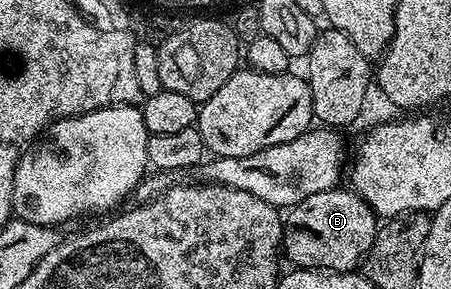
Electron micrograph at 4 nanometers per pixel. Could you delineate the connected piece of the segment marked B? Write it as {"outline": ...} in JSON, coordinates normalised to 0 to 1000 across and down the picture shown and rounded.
{"outline":[[[741,651],[698,664],[663,706],[639,716],[627,754],[627,879],[667,927],[701,927],[714,941],[783,941],[794,931],[792,903],[807,896],[840,792],[838,744],[778,651]]]}

